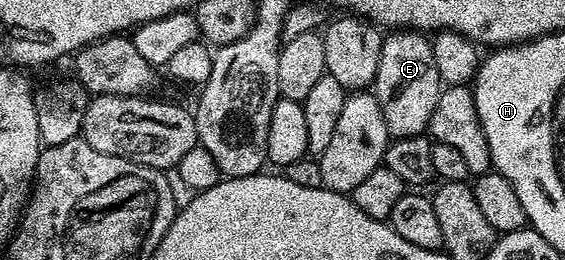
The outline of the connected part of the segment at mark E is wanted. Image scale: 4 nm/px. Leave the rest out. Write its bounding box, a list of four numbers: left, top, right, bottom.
[375,29,443,138]

